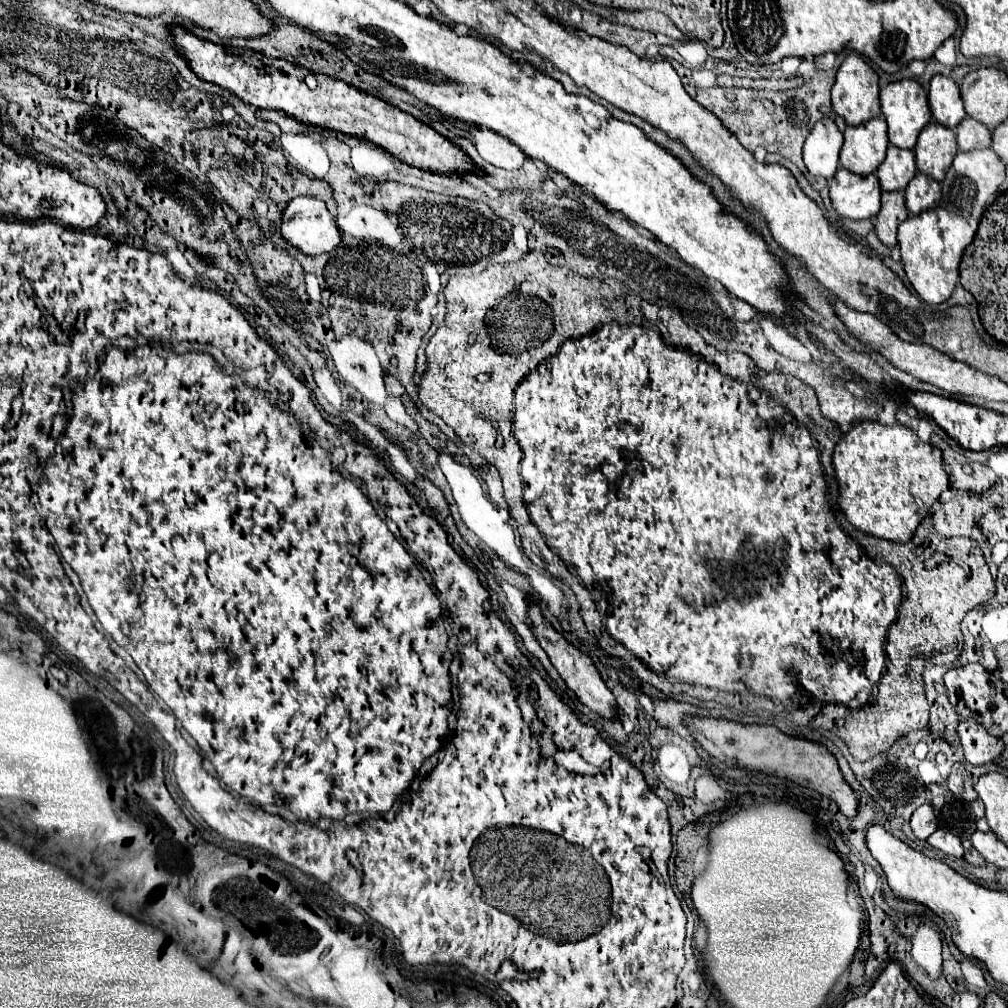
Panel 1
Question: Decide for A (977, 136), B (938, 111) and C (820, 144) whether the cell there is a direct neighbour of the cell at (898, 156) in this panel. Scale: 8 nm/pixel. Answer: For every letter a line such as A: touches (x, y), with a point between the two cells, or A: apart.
A: apart
B: apart
C: apart

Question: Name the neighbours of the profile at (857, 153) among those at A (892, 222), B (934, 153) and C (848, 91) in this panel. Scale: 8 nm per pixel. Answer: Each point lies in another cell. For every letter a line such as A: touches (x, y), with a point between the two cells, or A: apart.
A: apart
B: apart
C: touches (865, 121)

